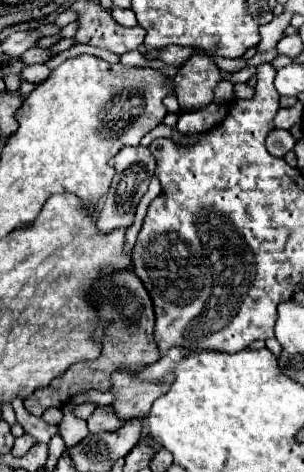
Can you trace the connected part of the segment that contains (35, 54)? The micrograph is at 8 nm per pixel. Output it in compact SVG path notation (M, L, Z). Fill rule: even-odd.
M33 46L33 48L29 48L21 58L25 60L25 64L35 64L35 62L45 62L49 56L51 56L51 52L49 52L49 50Z

